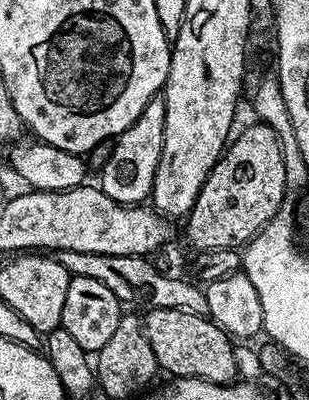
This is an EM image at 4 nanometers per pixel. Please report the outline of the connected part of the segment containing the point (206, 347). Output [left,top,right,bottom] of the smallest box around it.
[142,309,239,384]

